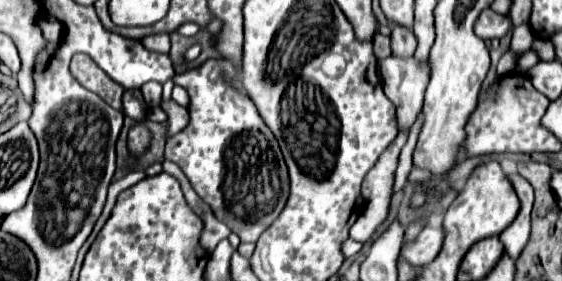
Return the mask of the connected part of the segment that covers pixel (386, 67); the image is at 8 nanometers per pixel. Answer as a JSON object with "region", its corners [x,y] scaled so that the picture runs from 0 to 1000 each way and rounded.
{"region":[[[737,199],[726,214],[687,206],[673,221],[673,263],[683,335],[705,377],[708,470],[730,470],[751,391],[754,320],[762,299],[762,221],[744,221]]]}

